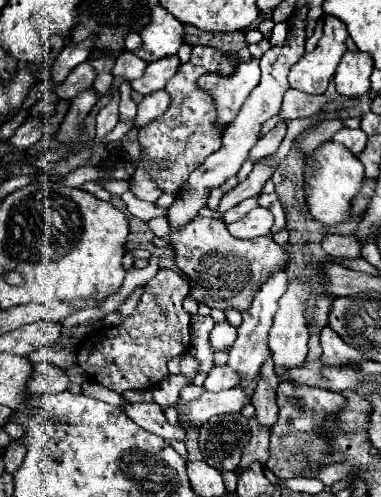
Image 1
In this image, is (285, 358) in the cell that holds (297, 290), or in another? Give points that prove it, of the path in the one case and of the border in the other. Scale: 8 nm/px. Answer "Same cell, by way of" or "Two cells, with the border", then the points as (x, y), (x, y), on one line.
Same cell, by way of (294, 323)

